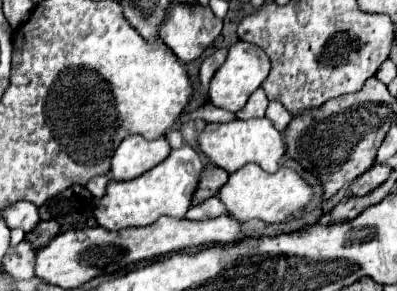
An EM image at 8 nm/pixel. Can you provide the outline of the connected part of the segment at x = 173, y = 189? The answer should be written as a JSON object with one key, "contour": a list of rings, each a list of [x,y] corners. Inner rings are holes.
{"contour":[[[184,142],[182,148],[172,150],[170,156],[158,166],[154,166],[150,172],[128,182],[112,180],[112,184],[108,184],[106,196],[94,200],[94,216],[98,224],[106,230],[148,226],[164,214],[174,218],[184,218],[184,214],[192,206],[192,196],[198,188],[202,170],[204,170],[202,158],[194,148],[190,148],[190,144]]]}

